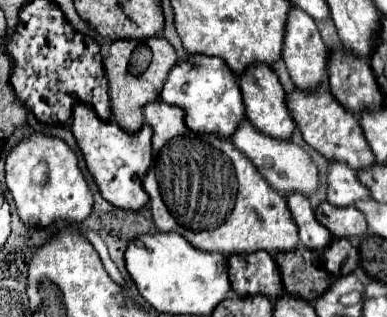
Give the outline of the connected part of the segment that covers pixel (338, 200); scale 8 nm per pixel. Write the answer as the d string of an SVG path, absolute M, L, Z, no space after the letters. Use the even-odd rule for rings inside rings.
M330 163L328 169L328 203L334 207L350 207L356 201L370 199L370 191L358 181L352 169Z

